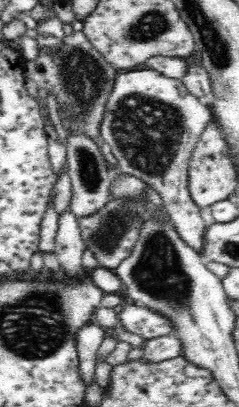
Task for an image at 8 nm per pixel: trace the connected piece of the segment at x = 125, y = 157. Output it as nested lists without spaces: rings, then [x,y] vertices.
[[[135,67],[128,72],[117,74],[113,94],[108,99],[108,110],[101,124],[101,138],[109,144],[118,160],[116,170],[137,176],[149,183],[167,209],[179,235],[200,253],[202,232],[206,226],[200,209],[194,204],[188,191],[188,164],[201,133],[213,119],[208,102],[192,96],[180,79],[169,78],[157,70]]]

